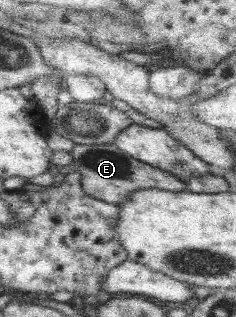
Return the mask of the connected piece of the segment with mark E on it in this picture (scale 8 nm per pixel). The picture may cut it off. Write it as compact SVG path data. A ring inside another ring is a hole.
M75 144L70 151L72 163L77 173L82 175L83 191L94 199L119 206L127 200L132 191L141 189L161 189L163 191L183 191L187 184L175 175L171 175L158 167L143 163L113 144Z

